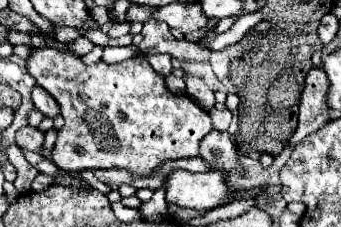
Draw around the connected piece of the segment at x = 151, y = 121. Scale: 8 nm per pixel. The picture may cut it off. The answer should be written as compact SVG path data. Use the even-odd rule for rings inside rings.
M45 45L31 49L31 55L27 59L27 73L61 107L65 125L57 135L51 161L63 171L125 167L139 177L151 175L167 159L195 157L199 153L199 141L213 129L209 113L201 109L189 95L169 93L165 87L165 77L155 73L143 55L131 57L115 65L99 61L97 65L87 67L79 57L59 53L55 47Z

